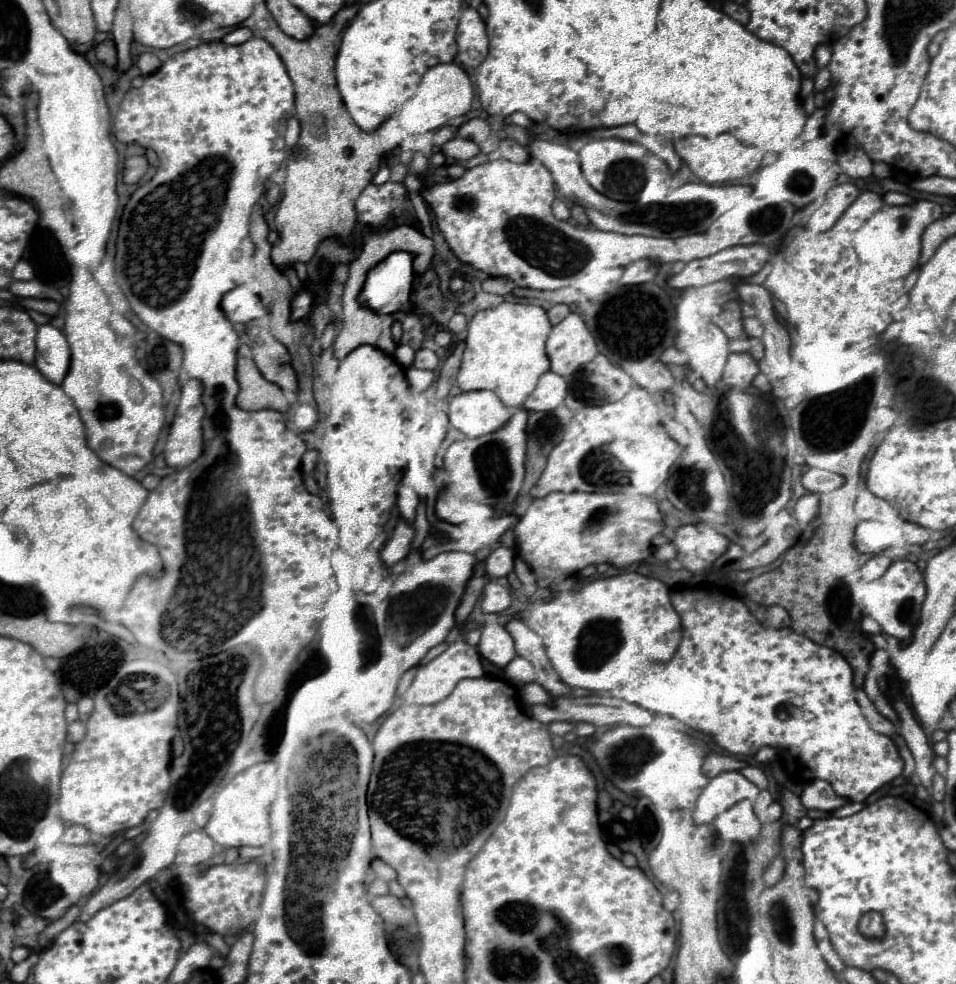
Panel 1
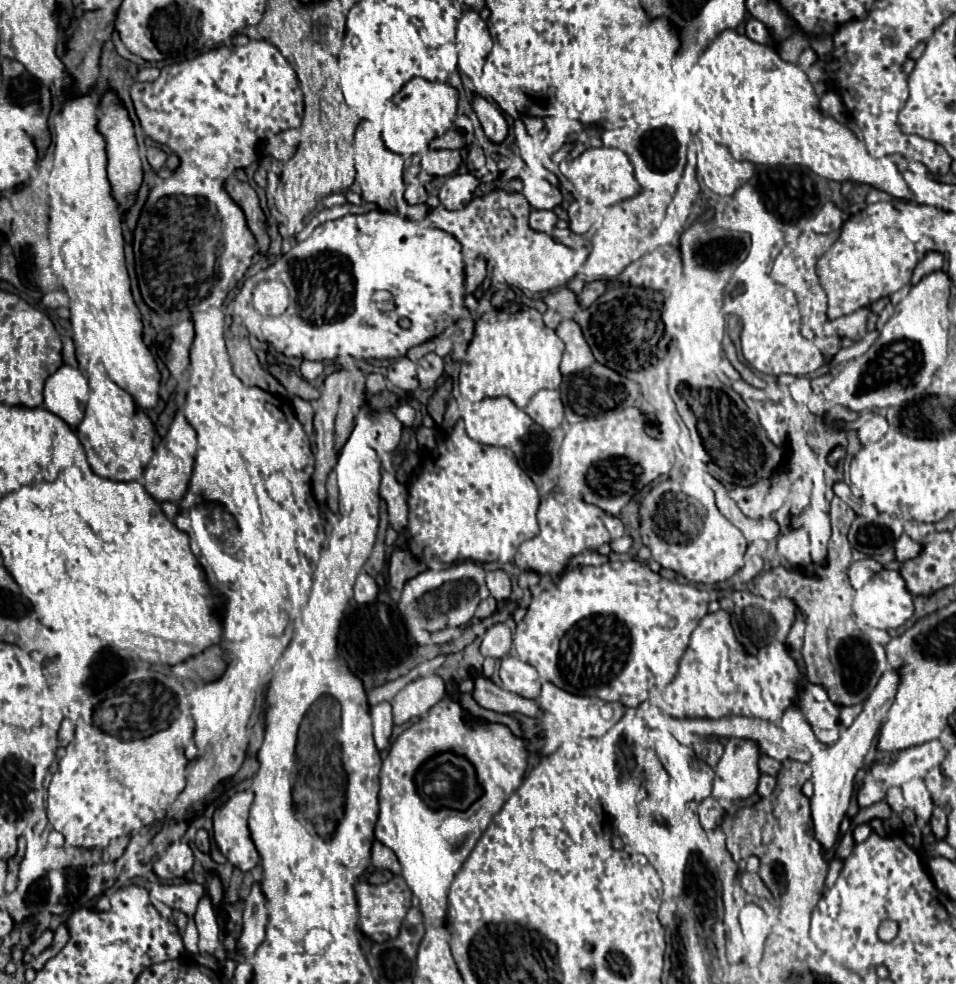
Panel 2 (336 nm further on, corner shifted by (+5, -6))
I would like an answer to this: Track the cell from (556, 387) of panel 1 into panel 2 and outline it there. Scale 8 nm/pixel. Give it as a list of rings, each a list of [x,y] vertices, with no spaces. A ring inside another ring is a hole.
[[[540,390],[526,406],[526,412],[544,430],[558,428],[564,420],[564,406],[558,390]]]

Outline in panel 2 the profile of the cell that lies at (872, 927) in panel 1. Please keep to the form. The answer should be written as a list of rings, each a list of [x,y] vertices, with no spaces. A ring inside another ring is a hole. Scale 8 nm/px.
[[[884,920],[884,922],[880,924],[880,930],[878,930],[880,940],[890,942],[890,940],[896,938],[896,934],[898,934],[898,924],[896,924],[896,922],[892,922],[892,920]]]

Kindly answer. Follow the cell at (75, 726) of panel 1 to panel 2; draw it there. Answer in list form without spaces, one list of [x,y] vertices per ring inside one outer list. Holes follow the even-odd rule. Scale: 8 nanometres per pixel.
[[[64,718],[62,726],[60,726],[58,742],[60,742],[60,746],[68,746],[72,740],[74,740],[74,724],[68,718]]]

